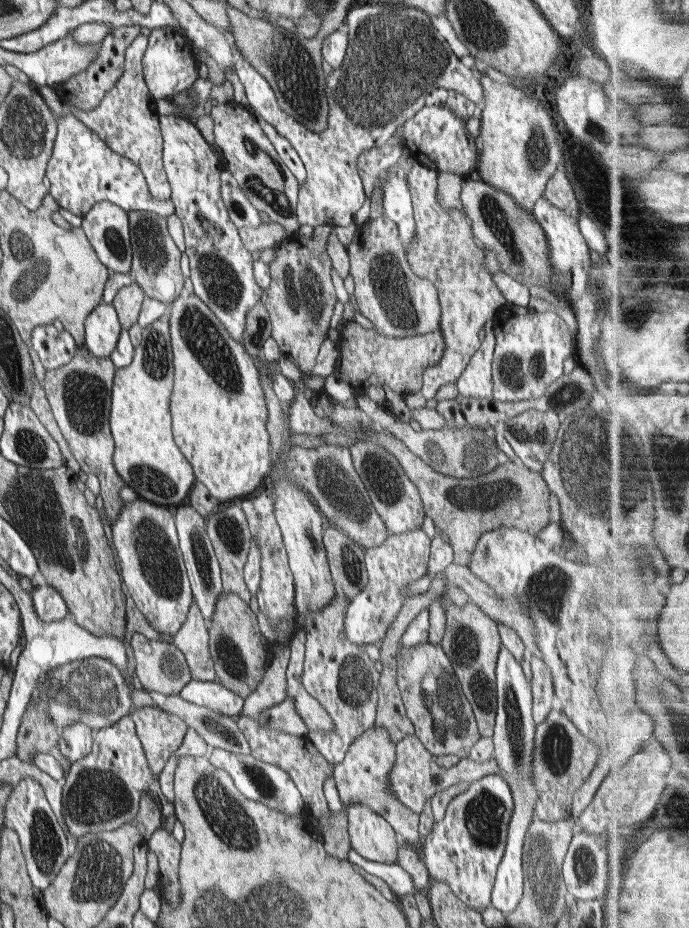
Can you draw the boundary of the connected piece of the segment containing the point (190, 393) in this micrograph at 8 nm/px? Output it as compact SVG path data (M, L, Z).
M195 293L177 297L169 304L168 311L174 368L170 398L174 440L182 454L186 454L195 480L202 482L213 497L219 501L239 501L246 494L252 494L273 472L267 429L268 403L264 387L260 387L260 372L242 344L230 337L218 317Z

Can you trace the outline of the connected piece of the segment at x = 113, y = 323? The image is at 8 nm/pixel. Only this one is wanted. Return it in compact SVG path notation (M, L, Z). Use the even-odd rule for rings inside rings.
M100 303L85 318L84 348L94 357L110 357L116 349L120 332L124 330L120 326L116 309L112 303Z

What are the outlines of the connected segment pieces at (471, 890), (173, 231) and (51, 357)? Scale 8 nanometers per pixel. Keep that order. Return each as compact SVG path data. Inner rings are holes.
M498 773L486 774L468 784L468 788L458 793L448 804L444 818L433 826L424 845L424 862L432 881L444 881L455 897L466 907L483 910L491 904L496 872L507 844L510 818L514 812L514 800L509 784Z
M140 33L126 49L125 67L116 84L104 95L101 103L92 110L82 110L70 101L62 101L62 94L53 87L38 86L38 93L47 103L56 118L57 135L52 156L45 175L51 182L49 193L59 207L66 208L83 218L100 201L110 201L127 213L130 211L156 212L167 218L168 234L181 252L185 252L183 224L174 214L171 202L171 186L163 167L163 136L160 132L156 100L149 93L143 77L142 59L148 46L148 39Z
M54 324L34 328L30 342L46 370L68 364L79 348L68 331L58 332Z

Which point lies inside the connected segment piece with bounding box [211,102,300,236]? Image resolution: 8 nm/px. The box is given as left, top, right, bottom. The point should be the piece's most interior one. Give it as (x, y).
(246, 151)

